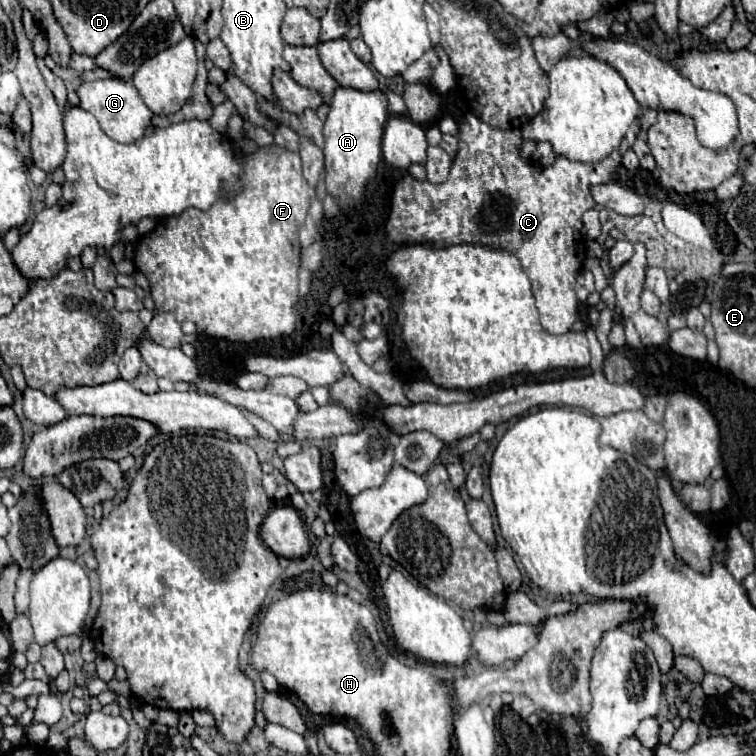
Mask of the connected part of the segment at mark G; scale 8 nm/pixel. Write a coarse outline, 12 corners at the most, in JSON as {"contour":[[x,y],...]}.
{"contour":[[83,82],[79,108],[121,144],[143,138],[155,114],[131,82]]}

